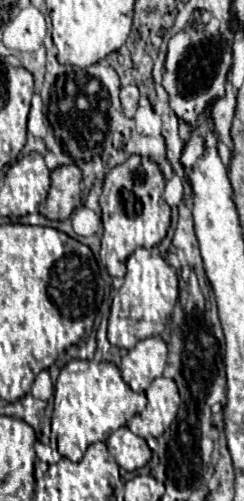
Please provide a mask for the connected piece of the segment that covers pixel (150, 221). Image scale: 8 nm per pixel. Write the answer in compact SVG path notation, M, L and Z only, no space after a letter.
M130 156L124 166L108 172L100 194L102 208L102 258L106 260L108 274L124 278L126 260L138 248L154 248L160 244L170 226L170 206L164 202L164 176L160 168L142 156Z

